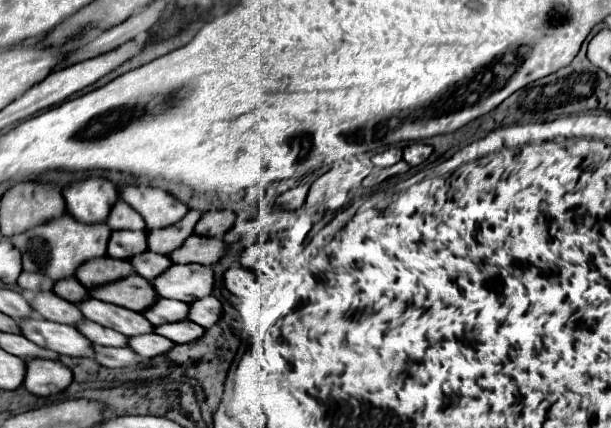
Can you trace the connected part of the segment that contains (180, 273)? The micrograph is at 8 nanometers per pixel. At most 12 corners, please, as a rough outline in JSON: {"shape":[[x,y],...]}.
{"shape":[[172,265],[150,283],[158,297],[194,303],[212,293],[204,265]]}

